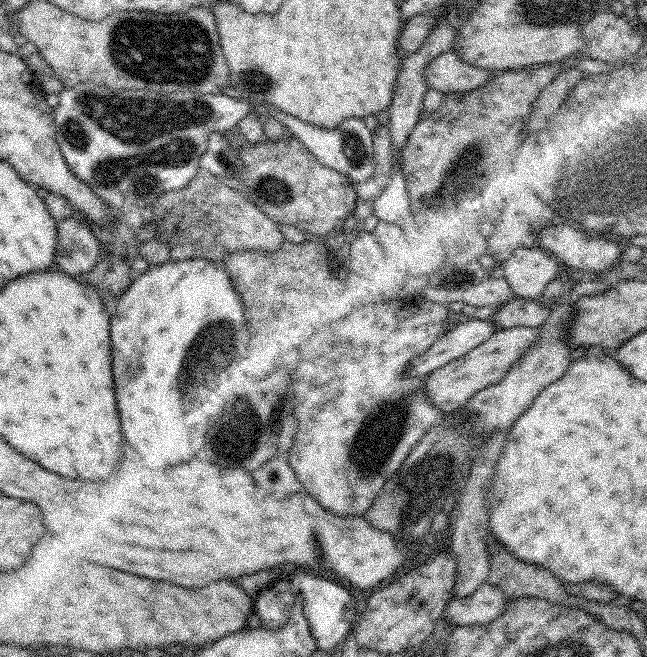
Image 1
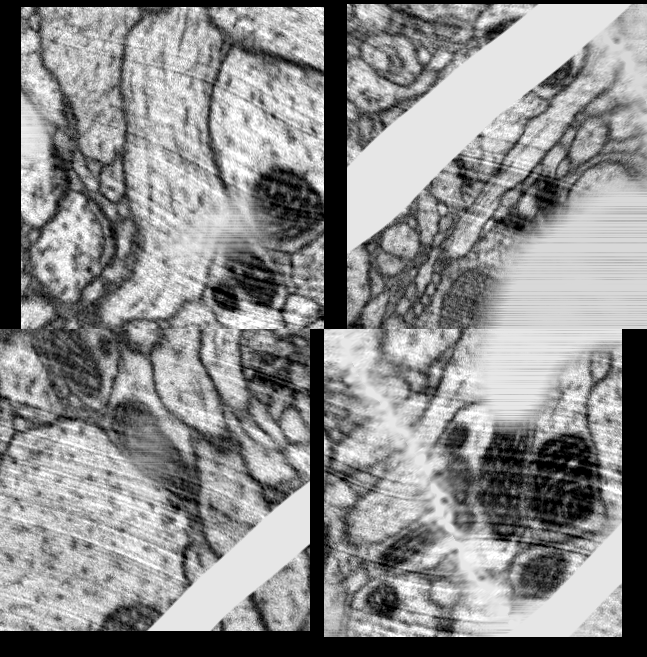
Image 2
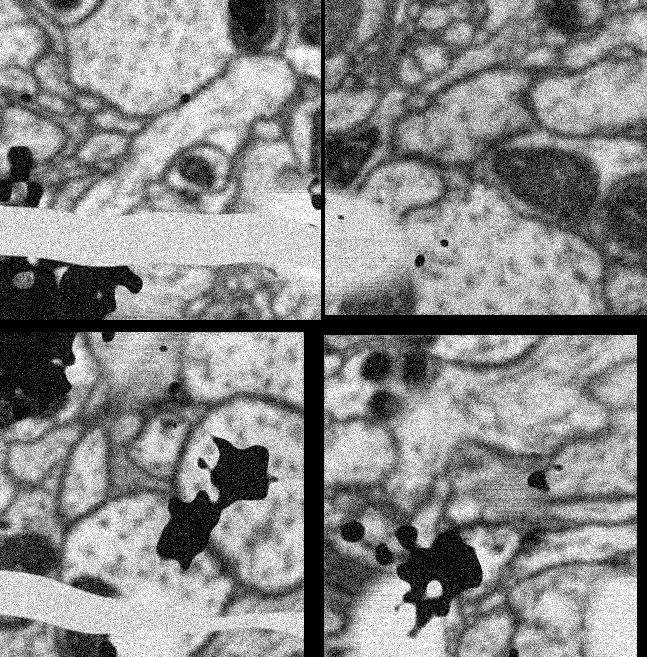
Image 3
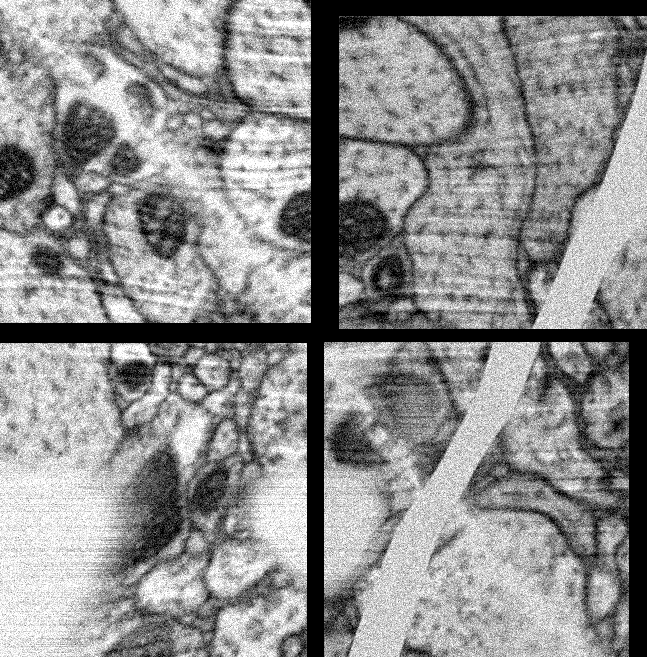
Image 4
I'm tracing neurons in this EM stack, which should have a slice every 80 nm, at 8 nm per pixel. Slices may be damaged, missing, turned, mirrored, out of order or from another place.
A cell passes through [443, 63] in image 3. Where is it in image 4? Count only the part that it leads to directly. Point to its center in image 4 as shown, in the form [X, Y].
[235, 567]

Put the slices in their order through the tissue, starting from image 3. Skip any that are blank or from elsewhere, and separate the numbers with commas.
3, 2, 1, 4

